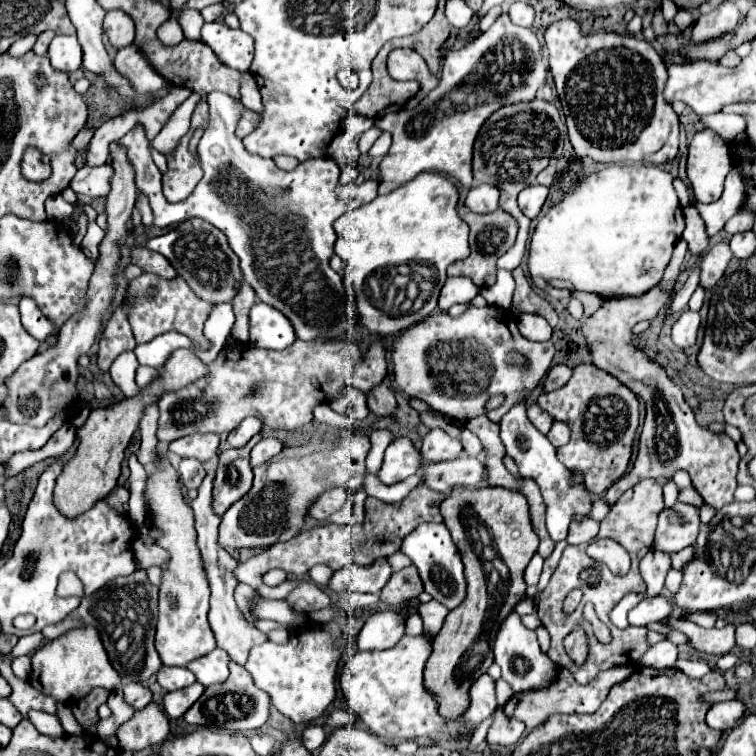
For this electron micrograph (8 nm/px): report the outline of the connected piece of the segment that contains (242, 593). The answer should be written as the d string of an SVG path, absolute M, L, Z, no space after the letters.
M238 583L238 585L236 585L236 591L234 591L236 603L238 603L240 611L244 613L244 617L248 619L248 623L250 623L250 625L254 623L254 619L256 619L256 617L252 617L252 615L248 613L248 599L250 599L254 593L256 593L256 591L254 591L252 587L248 587L248 585L242 585L242 583Z

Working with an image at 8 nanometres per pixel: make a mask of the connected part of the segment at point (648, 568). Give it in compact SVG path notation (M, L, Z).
M648 551L648 555L640 561L640 573L644 577L644 581L648 583L648 595L660 595L662 587L664 587L664 577L670 571L670 555L662 553L662 551Z

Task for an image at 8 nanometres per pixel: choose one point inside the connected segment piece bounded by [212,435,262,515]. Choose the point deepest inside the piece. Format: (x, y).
(233, 480)

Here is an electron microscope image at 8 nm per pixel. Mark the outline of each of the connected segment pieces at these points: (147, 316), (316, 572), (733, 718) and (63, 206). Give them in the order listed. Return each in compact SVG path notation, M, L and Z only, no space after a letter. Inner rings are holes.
M142 273L128 285L128 295L130 299L134 299L134 305L128 309L128 321L134 331L136 343L148 343L156 335L162 335L166 331L178 331L186 333L186 337L190 337L200 351L209 348L210 344L204 337L202 327L212 311L212 303L200 299L180 275L176 279L160 279L158 275ZM148 291L154 291L154 297L148 299Z
M314 565L310 571L308 571L308 577L318 585L318 587L326 587L328 585L328 579L332 577L332 569L328 569L326 565Z
M740 699L724 701L724 703L714 703L706 715L706 723L712 729L718 731L728 731L732 729L746 713L746 705Z
M60 195L56 197L50 197L46 201L46 213L48 213L48 219L70 219L74 215L74 207L70 203L66 203Z

